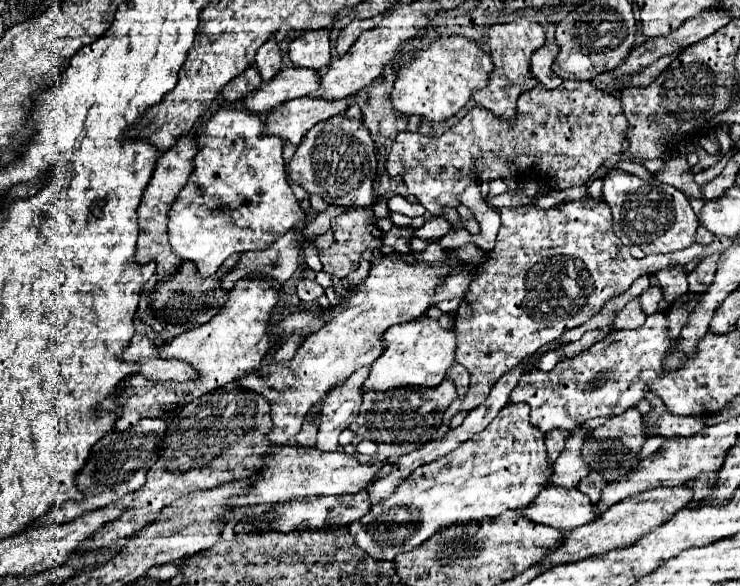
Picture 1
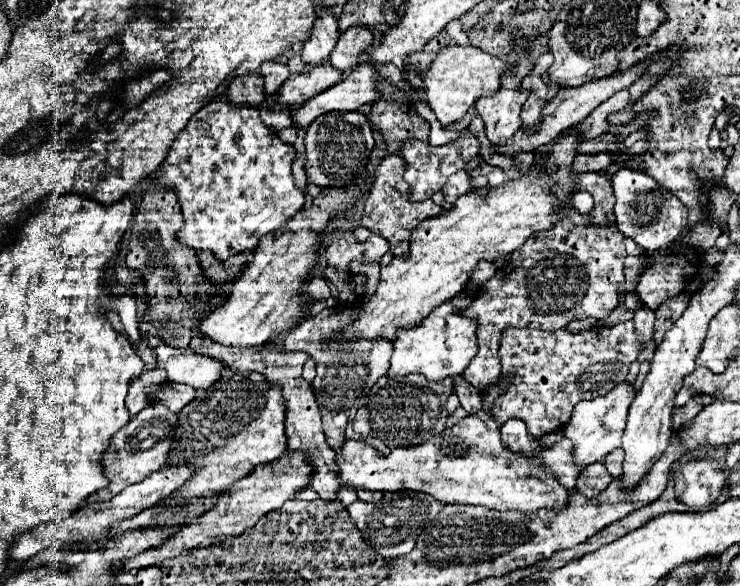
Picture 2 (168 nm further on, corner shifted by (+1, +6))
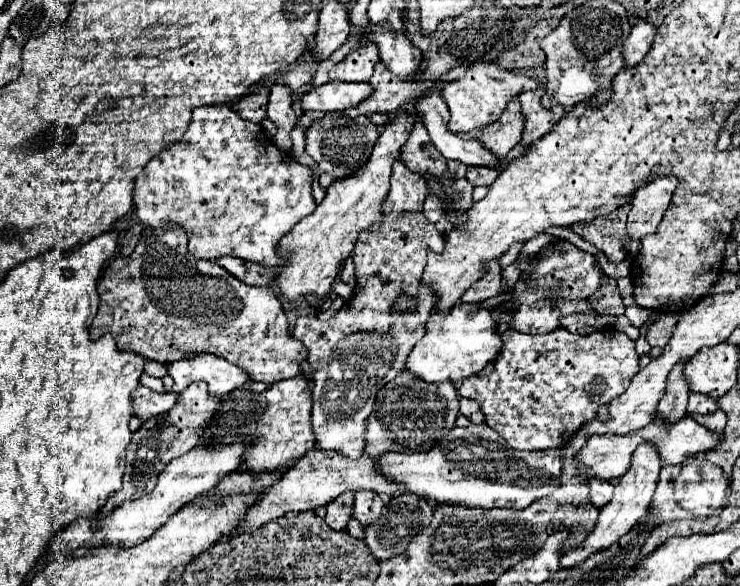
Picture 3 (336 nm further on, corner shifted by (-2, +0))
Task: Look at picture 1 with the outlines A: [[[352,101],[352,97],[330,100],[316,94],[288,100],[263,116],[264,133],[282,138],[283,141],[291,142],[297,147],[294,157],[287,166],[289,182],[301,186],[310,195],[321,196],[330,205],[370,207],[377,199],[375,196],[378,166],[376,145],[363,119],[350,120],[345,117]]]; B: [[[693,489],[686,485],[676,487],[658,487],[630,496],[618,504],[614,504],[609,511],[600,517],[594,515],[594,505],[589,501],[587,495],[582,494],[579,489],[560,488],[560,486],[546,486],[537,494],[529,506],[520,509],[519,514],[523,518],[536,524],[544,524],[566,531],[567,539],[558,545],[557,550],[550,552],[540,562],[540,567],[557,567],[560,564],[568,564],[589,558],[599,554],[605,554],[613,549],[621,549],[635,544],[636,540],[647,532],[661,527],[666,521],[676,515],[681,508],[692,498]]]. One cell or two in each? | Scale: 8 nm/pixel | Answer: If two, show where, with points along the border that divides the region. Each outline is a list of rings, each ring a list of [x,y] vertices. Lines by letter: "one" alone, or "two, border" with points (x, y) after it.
A: two, border (344, 115), (335, 115), (319, 121), (302, 138), (298, 147)
B: two, border (596, 518), (589, 523), (566, 531)

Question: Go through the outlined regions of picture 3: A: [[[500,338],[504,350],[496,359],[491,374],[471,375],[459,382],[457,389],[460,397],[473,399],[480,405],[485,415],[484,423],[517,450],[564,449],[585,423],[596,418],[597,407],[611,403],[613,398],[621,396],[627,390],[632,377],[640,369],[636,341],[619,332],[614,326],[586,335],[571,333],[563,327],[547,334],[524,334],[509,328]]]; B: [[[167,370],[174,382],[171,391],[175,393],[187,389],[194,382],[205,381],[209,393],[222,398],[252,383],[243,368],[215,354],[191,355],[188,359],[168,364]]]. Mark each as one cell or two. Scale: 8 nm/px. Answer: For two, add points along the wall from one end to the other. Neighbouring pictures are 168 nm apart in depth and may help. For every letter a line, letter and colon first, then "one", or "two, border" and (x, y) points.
A: one
B: one

